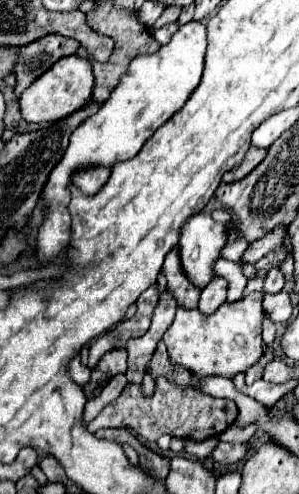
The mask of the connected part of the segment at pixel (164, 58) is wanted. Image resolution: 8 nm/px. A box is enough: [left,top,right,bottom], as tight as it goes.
[35,21,207,263]

